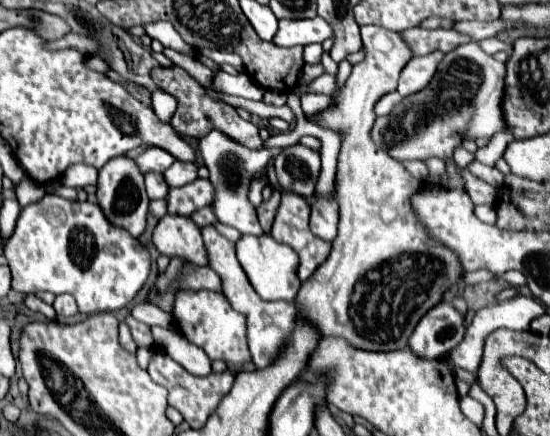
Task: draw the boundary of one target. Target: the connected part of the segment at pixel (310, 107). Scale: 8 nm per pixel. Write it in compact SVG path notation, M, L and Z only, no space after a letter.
M307 93L301 97L301 109L305 115L313 115L323 111L329 105L331 97L329 95L315 95L315 93Z

